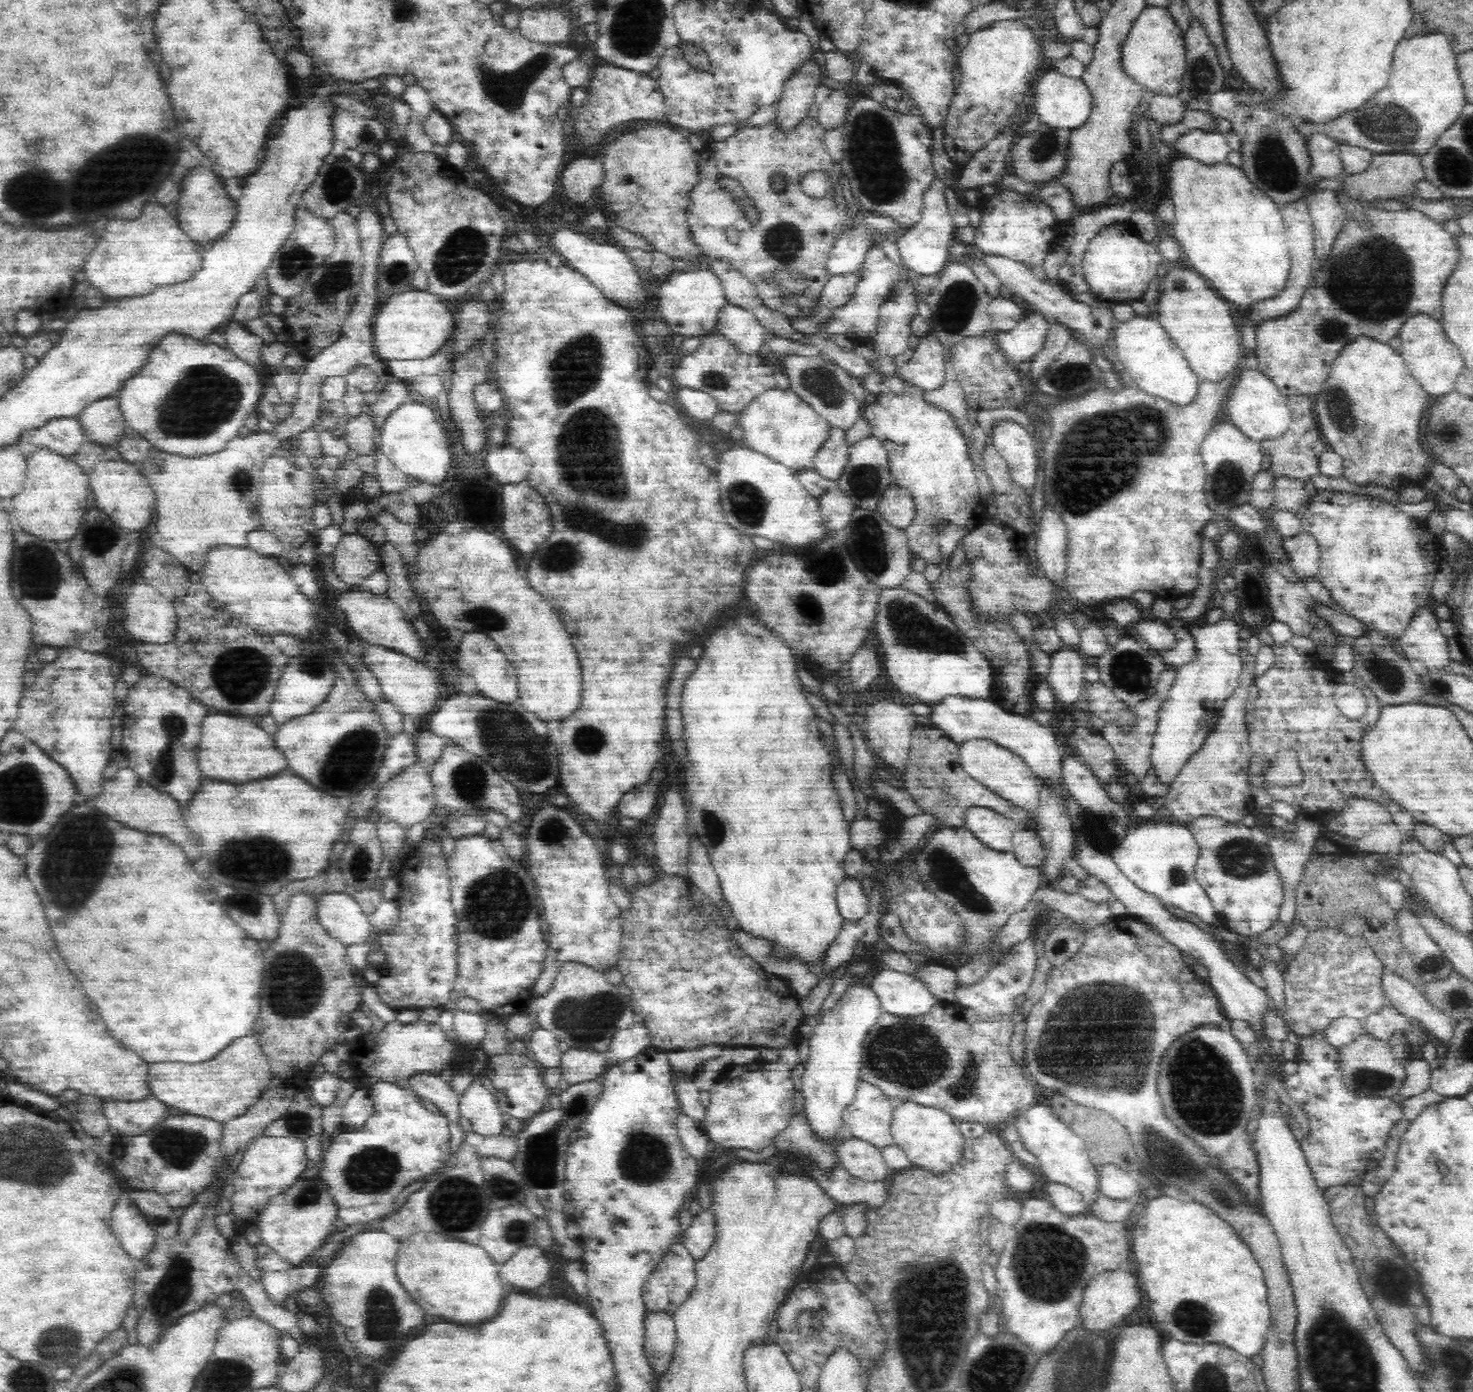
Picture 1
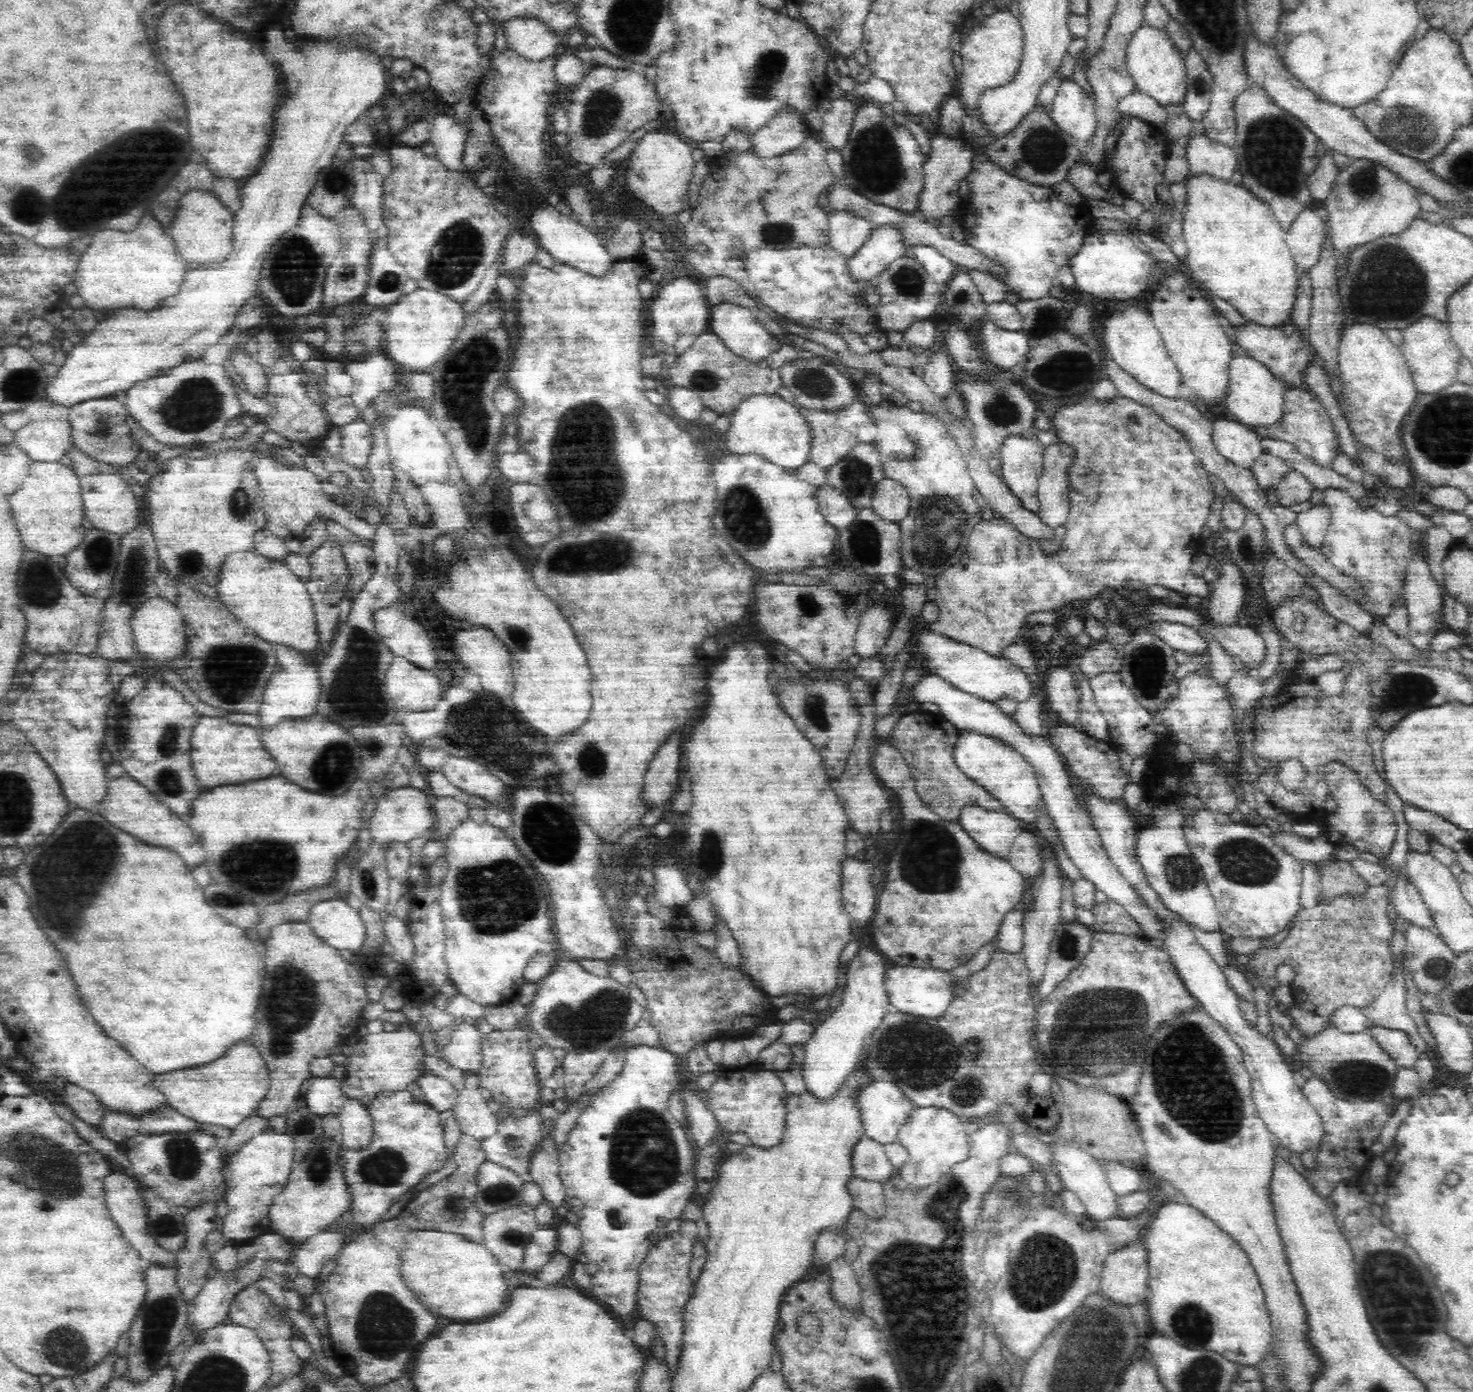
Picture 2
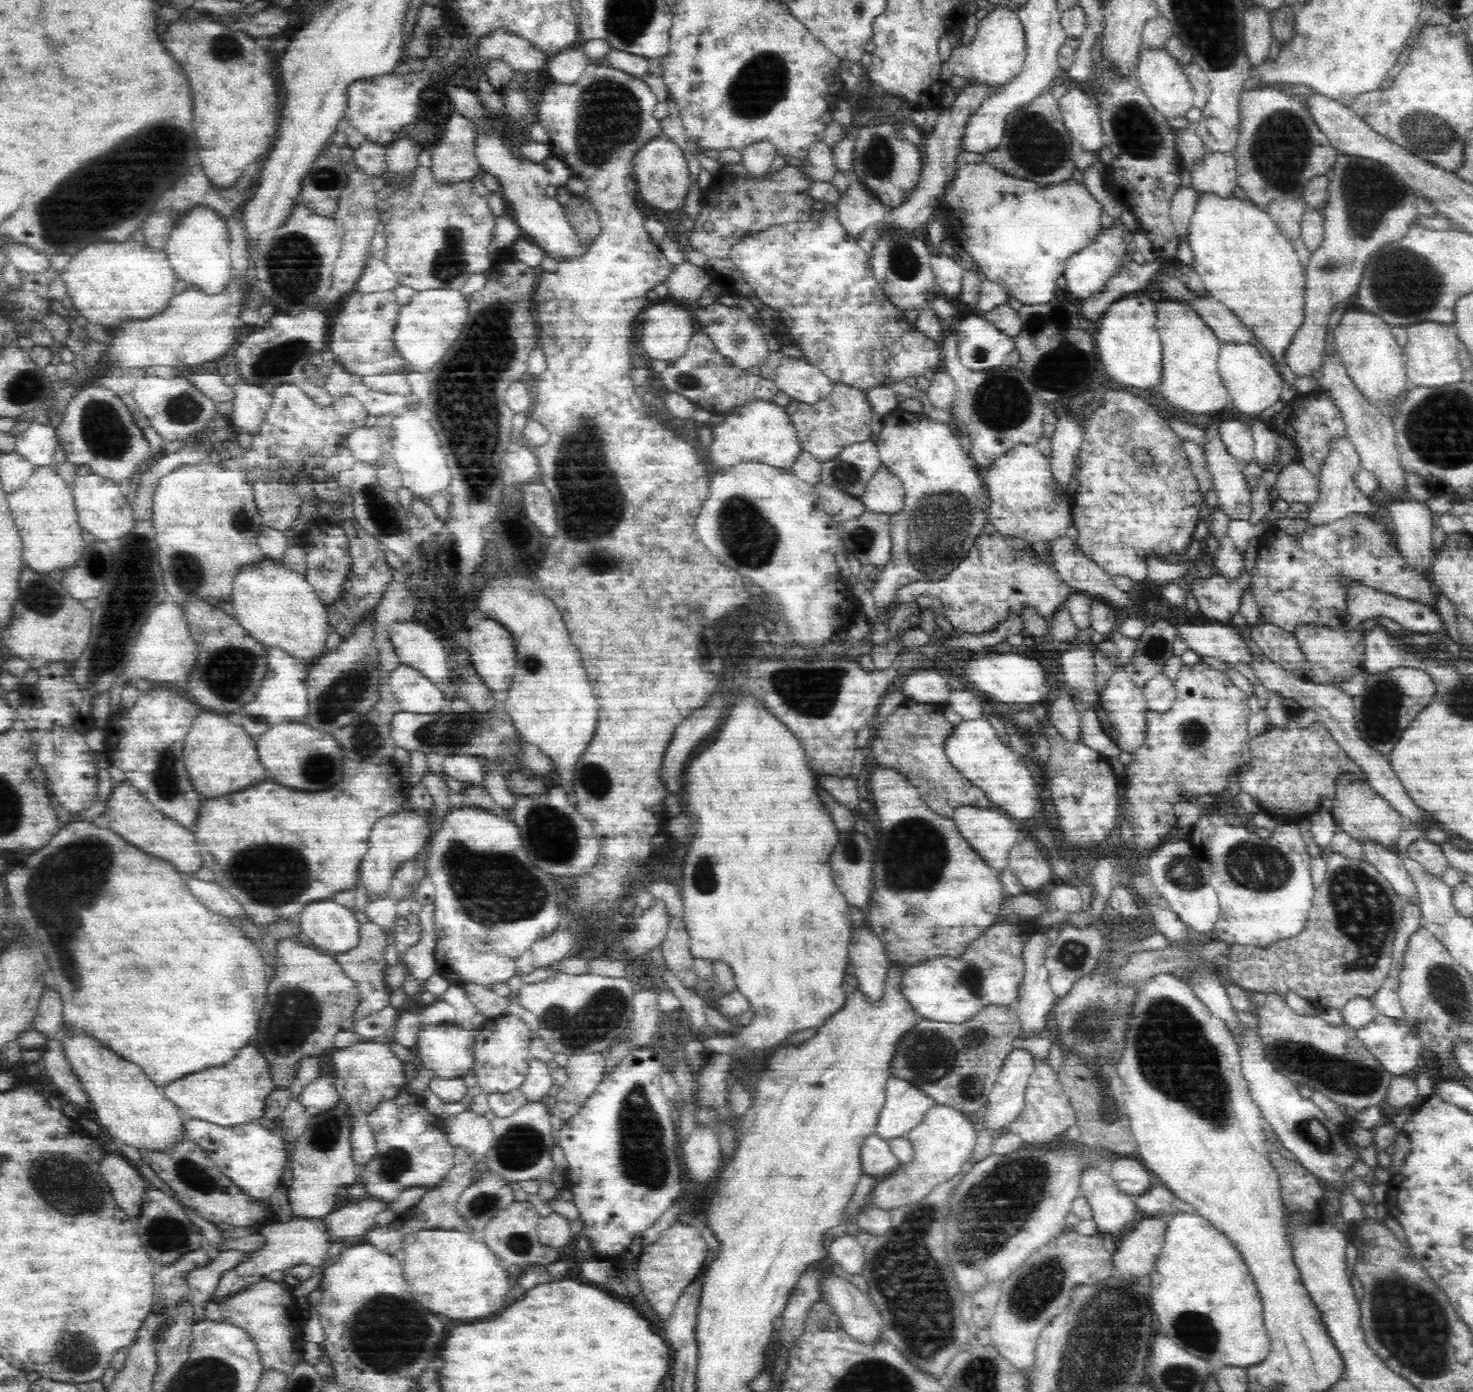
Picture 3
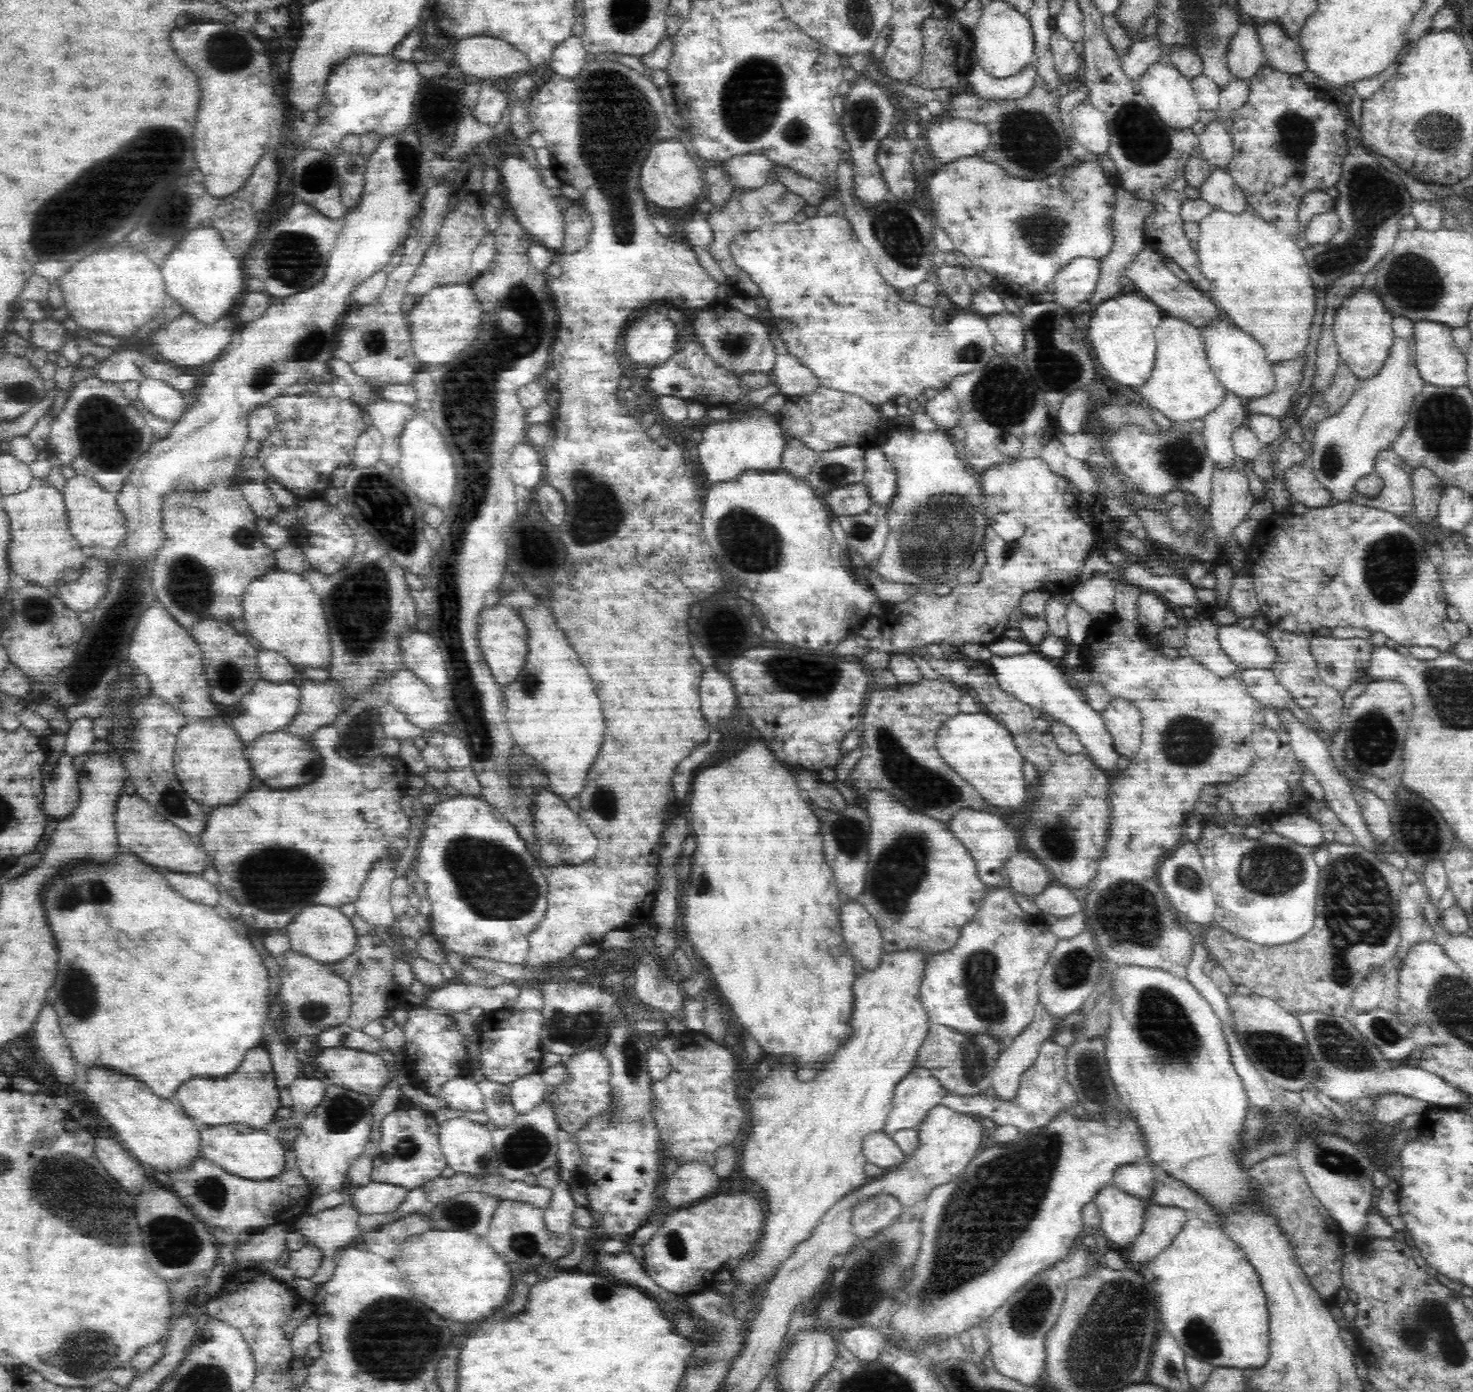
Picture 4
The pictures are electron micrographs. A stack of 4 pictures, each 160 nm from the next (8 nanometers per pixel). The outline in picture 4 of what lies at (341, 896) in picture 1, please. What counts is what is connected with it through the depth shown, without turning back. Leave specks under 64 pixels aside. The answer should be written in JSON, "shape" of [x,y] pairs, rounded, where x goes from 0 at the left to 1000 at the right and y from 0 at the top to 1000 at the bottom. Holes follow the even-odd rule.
{"shape":[[[212,649],[203,655],[193,670],[198,675],[198,681],[215,688],[219,691],[227,692],[239,684],[243,674],[238,659],[229,651],[224,649]]]}

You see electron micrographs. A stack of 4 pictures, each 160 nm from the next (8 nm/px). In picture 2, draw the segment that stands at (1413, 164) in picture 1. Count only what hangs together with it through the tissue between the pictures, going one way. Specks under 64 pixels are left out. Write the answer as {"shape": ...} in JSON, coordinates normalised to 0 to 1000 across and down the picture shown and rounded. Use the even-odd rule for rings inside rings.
{"shape":[[[933,114],[919,114],[908,124],[904,139],[900,143],[909,182],[921,174],[953,165],[964,151],[961,139],[962,135],[940,116]]]}

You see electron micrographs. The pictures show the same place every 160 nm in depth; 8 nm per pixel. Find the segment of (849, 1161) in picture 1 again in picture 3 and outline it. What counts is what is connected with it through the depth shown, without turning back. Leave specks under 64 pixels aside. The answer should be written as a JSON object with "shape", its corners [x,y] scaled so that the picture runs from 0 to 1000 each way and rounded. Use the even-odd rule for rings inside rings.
{"shape":[[[593,814],[585,820],[583,825],[583,833],[585,842],[595,848],[606,843],[610,838],[602,820]]]}

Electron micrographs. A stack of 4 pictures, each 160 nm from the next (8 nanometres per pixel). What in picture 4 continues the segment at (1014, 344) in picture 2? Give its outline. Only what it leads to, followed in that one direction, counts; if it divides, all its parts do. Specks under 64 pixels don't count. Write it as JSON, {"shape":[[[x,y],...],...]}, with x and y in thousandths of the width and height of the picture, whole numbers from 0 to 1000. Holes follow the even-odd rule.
{"shape":[[[568,152],[562,154],[555,154],[546,158],[546,159],[534,159],[522,160],[515,162],[514,165],[501,167],[498,172],[495,175],[495,181],[500,191],[506,196],[511,202],[516,206],[516,210],[522,217],[522,223],[527,228],[526,236],[528,236],[530,242],[534,249],[534,251],[540,256],[542,256],[547,263],[549,263],[555,273],[559,277],[563,277],[568,280],[574,280],[579,282],[582,284],[587,285],[589,289],[595,291],[596,289],[600,289],[603,286],[608,286],[609,284],[616,284],[622,285],[629,278],[641,278],[645,273],[646,269],[649,267],[660,267],[665,265],[670,260],[672,260],[677,254],[675,252],[676,242],[671,235],[670,231],[667,226],[655,225],[649,226],[646,228],[646,232],[642,234],[635,234],[632,231],[633,222],[625,220],[623,217],[614,216],[611,212],[599,199],[596,194],[593,191],[593,188],[588,177],[585,177],[578,159],[572,154]]]}

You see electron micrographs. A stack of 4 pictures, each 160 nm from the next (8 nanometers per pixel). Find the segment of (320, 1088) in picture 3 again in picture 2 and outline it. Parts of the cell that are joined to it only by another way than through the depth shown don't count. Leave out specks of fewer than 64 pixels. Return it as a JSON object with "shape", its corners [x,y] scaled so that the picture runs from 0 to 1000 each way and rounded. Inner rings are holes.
{"shape":[[[212,774],[207,784],[207,790],[216,801],[219,799],[229,799],[229,796],[234,793],[234,784],[232,777],[227,774]]]}

